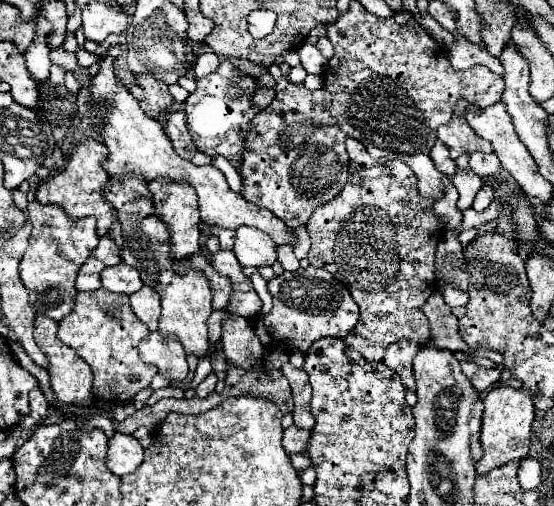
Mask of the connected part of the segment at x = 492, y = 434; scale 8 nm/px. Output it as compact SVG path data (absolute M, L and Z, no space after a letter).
M495 388L487 394L483 400L483 424L481 424L481 448L483 458L477 462L477 474L485 476L487 472L507 464L509 460L525 458L529 452L529 440L531 440L531 424L535 418L535 408L531 404L531 396L523 390L515 388Z

